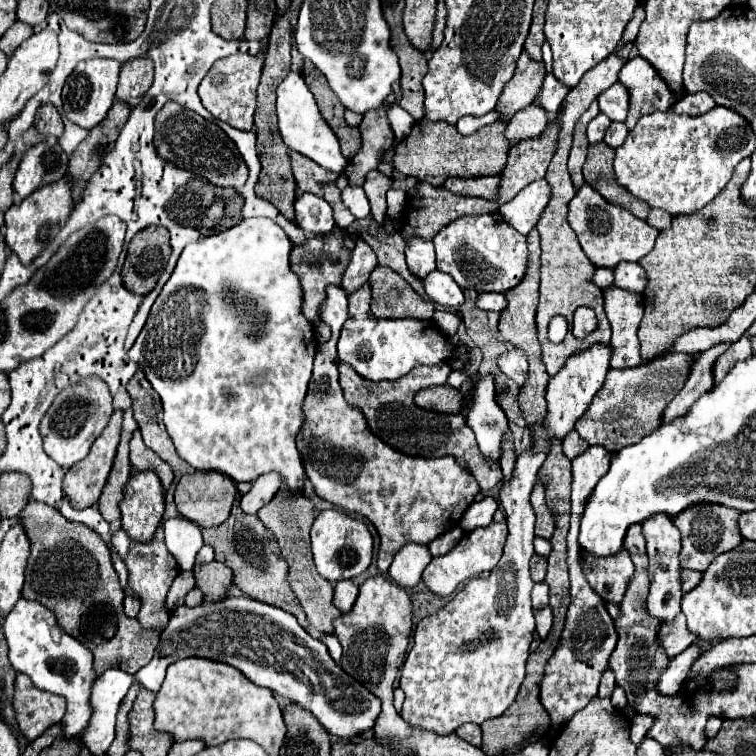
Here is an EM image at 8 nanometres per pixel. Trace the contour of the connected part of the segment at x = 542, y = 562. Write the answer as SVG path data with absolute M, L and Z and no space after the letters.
M537 554L533 556L533 562L531 562L531 580L533 582L543 582L547 574L547 560L545 558L539 558Z

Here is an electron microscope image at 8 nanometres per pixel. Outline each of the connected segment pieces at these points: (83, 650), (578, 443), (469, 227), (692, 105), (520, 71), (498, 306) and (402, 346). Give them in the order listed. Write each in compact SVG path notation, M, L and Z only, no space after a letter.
M23 598L7 614L1 628L9 644L9 660L13 668L17 672L27 674L37 688L53 694L61 694L67 700L67 712L61 720L63 736L67 740L81 738L93 714L89 696L97 674L93 670L91 650L81 642L77 642L73 636L65 634L65 630L59 630L55 618L49 614L49 610L45 610L45 606Z
M575 430L569 432L569 434L565 436L565 440L563 440L563 452L565 452L565 456L567 456L569 460L577 458L577 456L583 454L587 448L589 448L589 442L585 442Z
M499 212L481 216L461 216L441 228L441 232L433 238L433 244L437 252L437 270L451 274L461 288L475 288L477 292L507 292L523 280L527 270L527 238L519 234L511 224L507 224Z
M697 92L697 94L685 94L683 98L679 98L677 104L673 106L673 112L697 116L697 114L709 112L715 106L717 106L717 102L713 100L713 96L709 96L707 92Z
M527 52L519 56L515 76L507 82L497 102L497 112L503 114L503 120L509 120L515 112L535 102L545 76L547 76L547 70L543 62L533 60Z
M481 294L477 306L487 312L501 312L507 306L507 298L503 294Z
M369 284L349 294L349 318L337 344L337 358L345 364L351 364L359 376L371 382L399 380L417 364L441 364L453 356L455 348L447 346L445 334L433 320L375 320L369 310L369 302Z

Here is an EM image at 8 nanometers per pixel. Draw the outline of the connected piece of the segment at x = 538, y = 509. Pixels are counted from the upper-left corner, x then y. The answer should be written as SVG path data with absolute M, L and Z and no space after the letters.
M537 484L533 488L533 510L537 516L535 536L549 540L553 536L553 530L555 530L555 518L553 518L553 512L549 510L549 506L545 502L545 486L543 484Z

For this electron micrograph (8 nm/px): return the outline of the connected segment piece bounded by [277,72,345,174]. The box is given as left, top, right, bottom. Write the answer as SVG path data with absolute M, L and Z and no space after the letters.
M290 72L289 76L277 86L277 118L279 118L279 132L291 150L297 150L299 154L311 158L319 166L329 168L337 174L345 168L345 158L339 148L339 138L331 130L331 126L323 120L313 94L299 73Z

